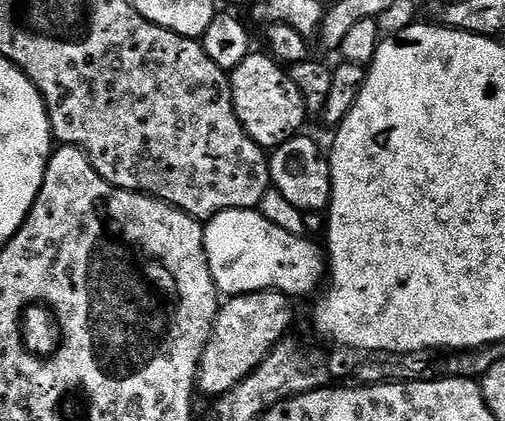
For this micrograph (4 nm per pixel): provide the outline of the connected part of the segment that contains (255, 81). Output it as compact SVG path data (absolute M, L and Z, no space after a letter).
M250 52L243 64L231 71L229 86L233 89L235 112L243 128L262 148L276 148L291 140L307 119L301 90L295 88L288 73L268 53Z

